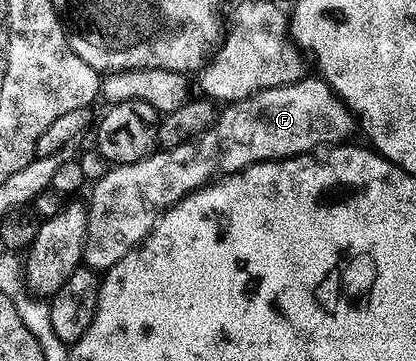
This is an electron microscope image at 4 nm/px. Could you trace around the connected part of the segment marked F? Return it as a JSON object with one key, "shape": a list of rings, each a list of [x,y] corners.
{"shape":[[[309,77],[228,103],[212,126],[193,141],[179,144],[179,148],[158,149],[138,162],[106,169],[105,175],[92,183],[93,196],[87,200],[89,220],[84,265],[98,272],[111,269],[148,238],[165,211],[201,189],[214,176],[234,174],[256,162],[294,158],[326,144],[344,143],[348,139],[345,137],[355,130],[353,115],[320,77]]]}

